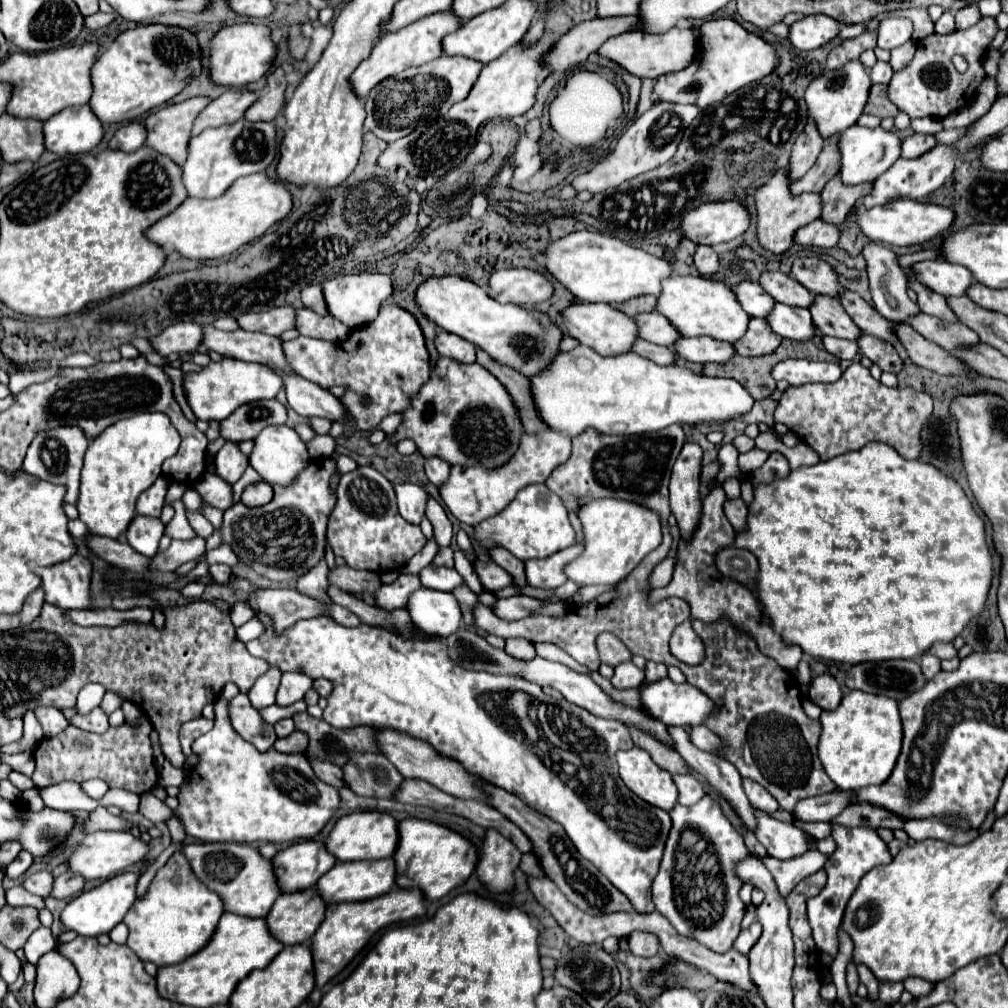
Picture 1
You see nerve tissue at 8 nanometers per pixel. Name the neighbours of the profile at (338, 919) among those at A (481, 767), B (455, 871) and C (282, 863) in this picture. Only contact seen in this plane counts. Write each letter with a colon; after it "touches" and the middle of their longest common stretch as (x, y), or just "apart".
A: apart
B: touches (413, 888)
C: apart

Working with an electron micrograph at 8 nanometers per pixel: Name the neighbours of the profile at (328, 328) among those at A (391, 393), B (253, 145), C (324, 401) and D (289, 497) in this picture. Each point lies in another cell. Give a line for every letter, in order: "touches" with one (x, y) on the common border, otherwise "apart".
A: touches (325, 339)
B: apart
C: apart
D: apart

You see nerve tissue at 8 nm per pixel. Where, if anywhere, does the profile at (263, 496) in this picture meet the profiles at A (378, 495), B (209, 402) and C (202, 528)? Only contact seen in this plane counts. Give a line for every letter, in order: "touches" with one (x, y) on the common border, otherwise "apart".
A: apart
B: apart
C: apart

